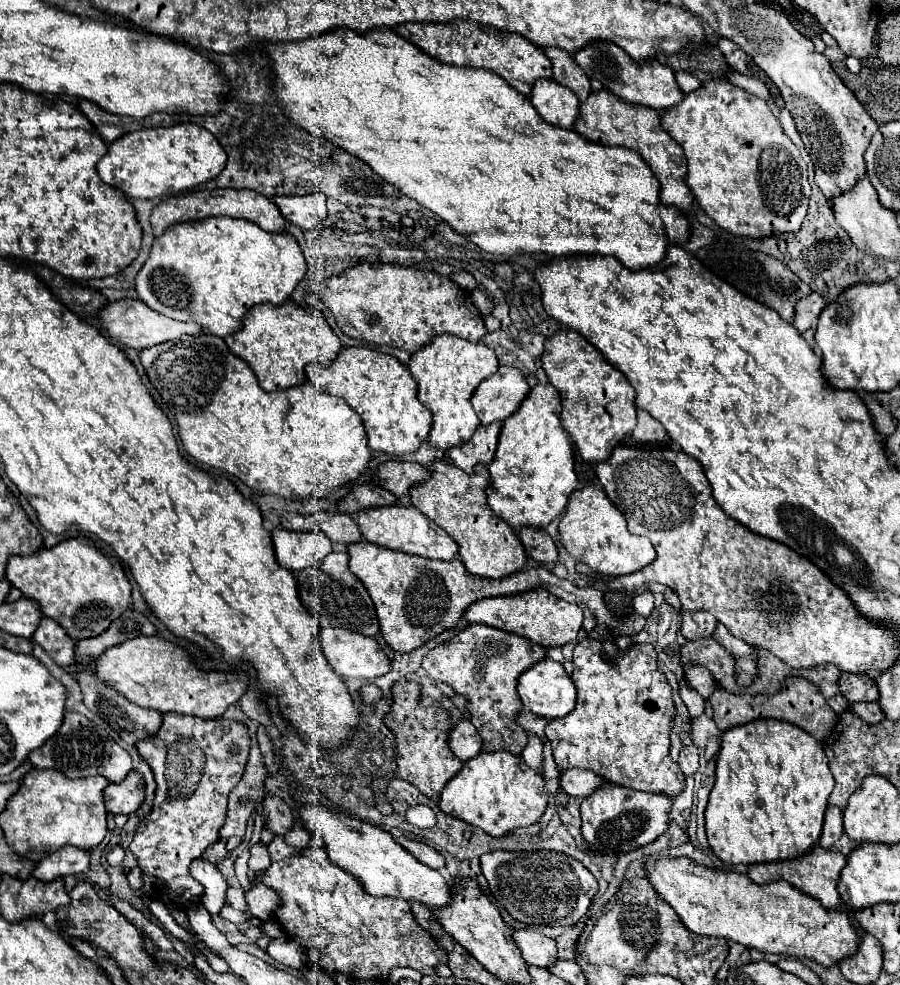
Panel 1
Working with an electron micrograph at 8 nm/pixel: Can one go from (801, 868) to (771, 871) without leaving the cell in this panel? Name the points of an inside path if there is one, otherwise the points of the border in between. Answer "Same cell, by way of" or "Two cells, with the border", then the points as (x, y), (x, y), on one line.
Same cell, by way of (786, 871)

